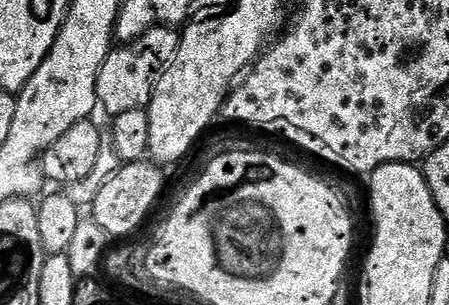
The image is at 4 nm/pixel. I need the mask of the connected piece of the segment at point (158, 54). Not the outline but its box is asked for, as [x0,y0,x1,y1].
[96,27,181,117]

